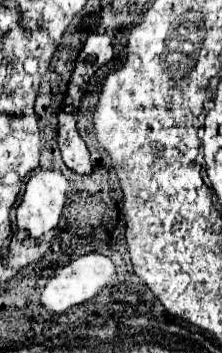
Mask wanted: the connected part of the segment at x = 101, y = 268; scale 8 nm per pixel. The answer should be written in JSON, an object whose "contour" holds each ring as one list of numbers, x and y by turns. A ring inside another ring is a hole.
{"contour":[[97,253,83,255,83,257,75,259,75,261,71,261,53,279,47,281,47,285,45,285,43,293,41,293,41,303,45,305,45,309,49,309,53,313,63,313,69,307,79,305,79,303,95,297,99,291,103,291,107,285,111,285,115,275,117,275,117,265,113,263,111,257,97,255]]}

